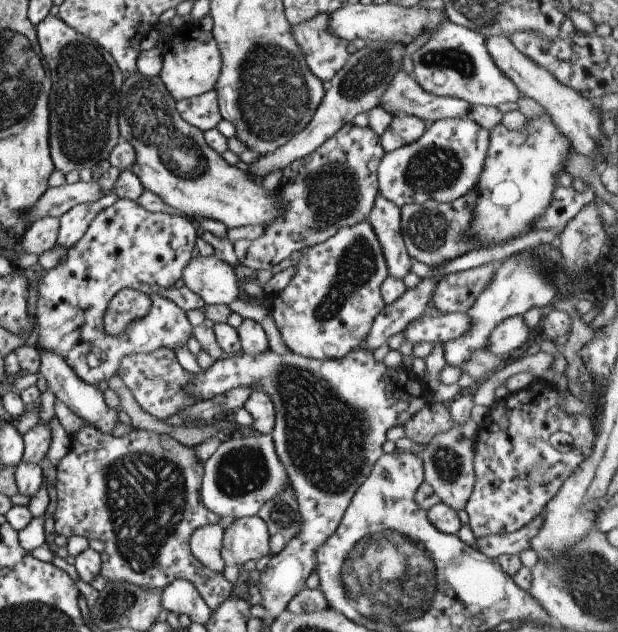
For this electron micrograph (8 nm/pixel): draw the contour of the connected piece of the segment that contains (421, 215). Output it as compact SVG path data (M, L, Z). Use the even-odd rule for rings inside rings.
M470 190L457 200L450 203L437 202L429 199L427 202L407 204L400 208L401 234L411 258L430 266L443 264L466 252L479 249L479 244L473 236L469 236L469 228L473 222L473 210L479 194Z

